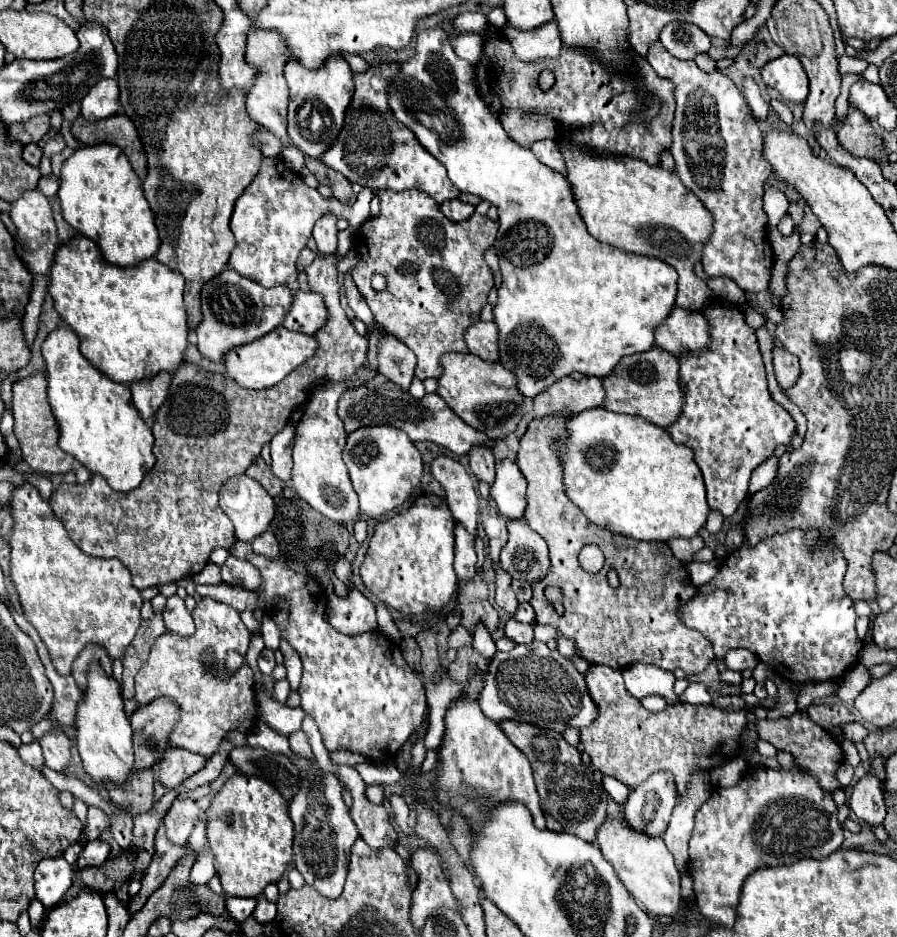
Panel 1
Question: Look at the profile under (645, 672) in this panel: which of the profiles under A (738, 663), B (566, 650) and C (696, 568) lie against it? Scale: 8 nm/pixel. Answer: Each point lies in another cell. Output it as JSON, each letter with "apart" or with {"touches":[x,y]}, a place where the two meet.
{"A":"apart","B":"apart","C":"apart"}

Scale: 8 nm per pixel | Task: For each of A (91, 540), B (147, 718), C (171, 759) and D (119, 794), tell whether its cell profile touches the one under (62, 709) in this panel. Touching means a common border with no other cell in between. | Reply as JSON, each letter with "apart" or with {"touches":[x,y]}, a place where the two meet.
{"A":"apart","B":"apart","C":"apart","D":"apart"}

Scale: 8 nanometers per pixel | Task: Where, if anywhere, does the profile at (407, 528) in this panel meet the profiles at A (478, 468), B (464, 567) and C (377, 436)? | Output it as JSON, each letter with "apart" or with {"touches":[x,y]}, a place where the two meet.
{"A":"apart","B":{"touches":[454,554]},"C":{"touches":[389,514]}}

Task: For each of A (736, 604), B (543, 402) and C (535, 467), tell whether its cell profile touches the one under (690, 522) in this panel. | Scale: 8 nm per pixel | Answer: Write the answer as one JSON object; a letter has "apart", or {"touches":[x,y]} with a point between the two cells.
{"A":"apart","B":{"touches":[583,410]},"C":{"touches":[579,508]}}

